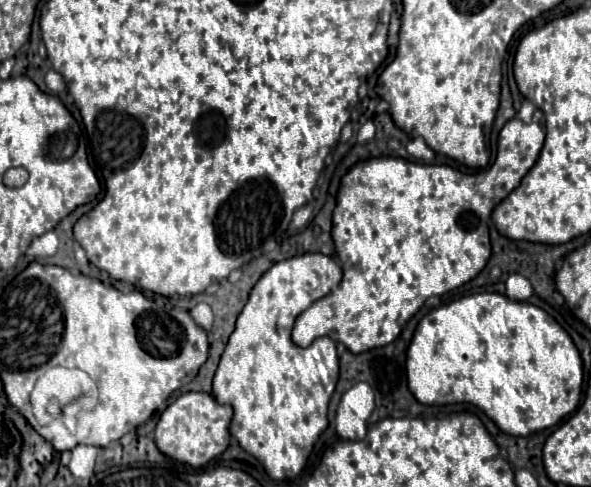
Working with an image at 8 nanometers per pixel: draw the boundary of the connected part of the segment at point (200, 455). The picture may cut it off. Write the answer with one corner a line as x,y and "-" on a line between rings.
183,393
177,401
173,401
159,417
155,427
155,443
167,457
187,463
191,467
203,467
211,459
219,457
229,447
229,425
233,419
233,409
229,405
221,405
209,393

